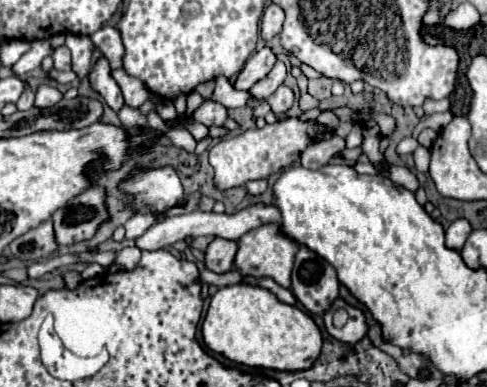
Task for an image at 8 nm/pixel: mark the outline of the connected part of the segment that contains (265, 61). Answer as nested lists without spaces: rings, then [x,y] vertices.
[[[263,47],[261,51],[255,51],[251,59],[245,63],[243,71],[239,73],[235,89],[251,89],[259,79],[263,79],[273,69],[275,63],[277,63],[277,57],[271,51],[271,47]]]

